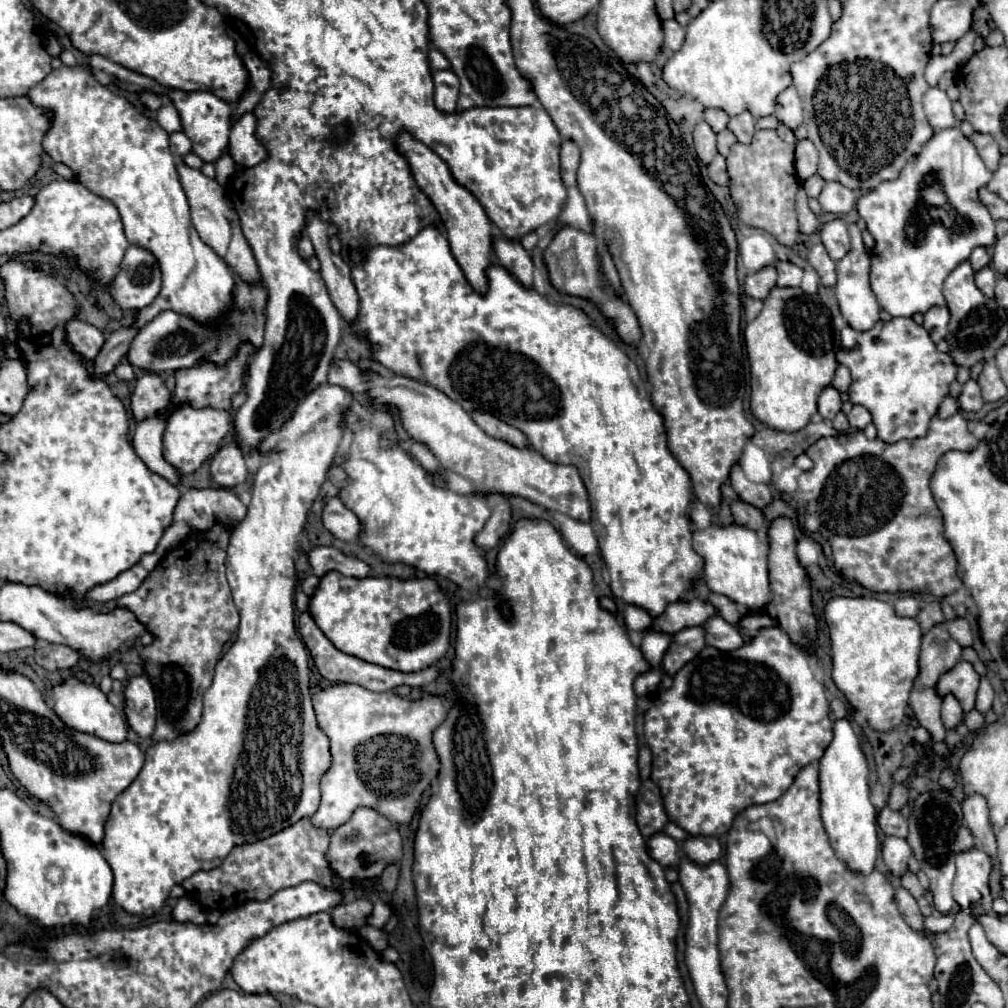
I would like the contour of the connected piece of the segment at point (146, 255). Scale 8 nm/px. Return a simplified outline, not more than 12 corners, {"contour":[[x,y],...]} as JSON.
{"contour":[[131,244],[109,294],[125,310],[161,292],[159,260]]}

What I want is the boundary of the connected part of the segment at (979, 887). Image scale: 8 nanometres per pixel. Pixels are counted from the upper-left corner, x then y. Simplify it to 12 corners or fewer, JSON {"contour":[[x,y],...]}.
{"contour":[[957,854],[953,898],[969,908],[989,896],[991,860]]}

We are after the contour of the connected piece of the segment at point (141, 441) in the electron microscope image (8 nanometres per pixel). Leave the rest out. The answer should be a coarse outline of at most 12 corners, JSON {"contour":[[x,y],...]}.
{"contour":[[165,416],[139,422],[133,450],[149,470],[171,484],[181,474],[161,452]]}

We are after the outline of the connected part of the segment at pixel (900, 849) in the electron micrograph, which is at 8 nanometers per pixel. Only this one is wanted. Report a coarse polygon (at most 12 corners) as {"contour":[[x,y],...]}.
{"contour":[[885,838],[881,850],[893,876],[907,872],[911,848],[903,838]]}

